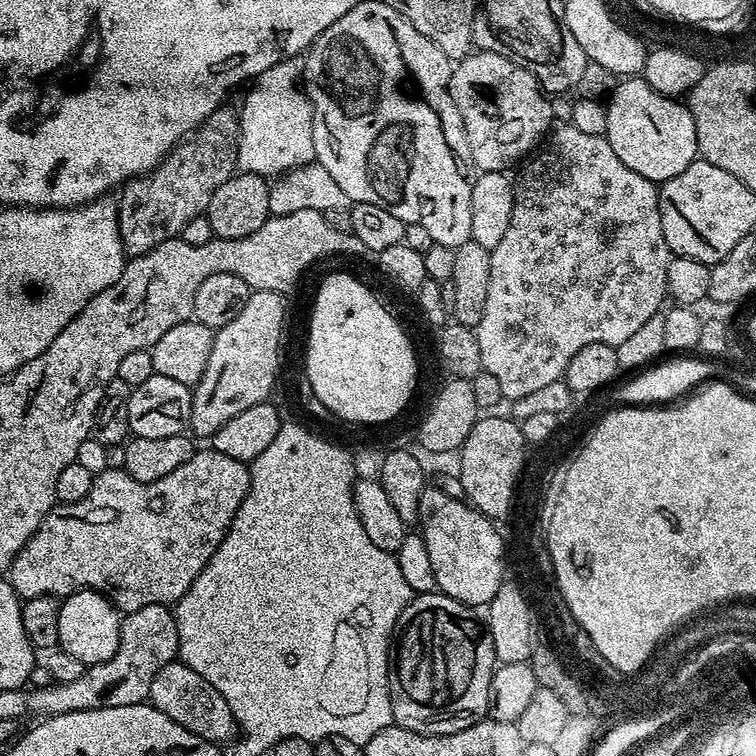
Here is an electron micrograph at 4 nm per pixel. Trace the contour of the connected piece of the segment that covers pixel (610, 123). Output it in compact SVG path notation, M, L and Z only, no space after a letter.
M624 78L617 83L612 95L607 97L606 107L606 130L610 146L614 146L614 154L618 154L618 158L622 158L622 162L626 162L634 174L642 174L642 178L653 182L663 182L674 178L674 174L682 174L686 166L697 160L698 138L694 134L694 118L687 103L658 94L658 90L654 90L654 86L642 78Z

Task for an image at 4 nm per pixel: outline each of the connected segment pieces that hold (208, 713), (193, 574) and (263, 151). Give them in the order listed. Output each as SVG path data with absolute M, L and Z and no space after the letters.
M173 662L162 666L158 674L154 674L154 682L150 682L150 694L148 700L155 708L162 710L166 718L174 718L178 726L186 726L190 734L198 734L198 738L208 740L211 744L223 745L223 740L228 740L238 732L238 725L226 698L214 690L202 674L190 670L190 666L179 662Z
M211 446L205 448L158 482L138 482L129 472L108 468L92 478L86 498L73 504L57 503L8 567L6 579L21 601L39 596L63 598L81 588L91 588L107 596L124 614L142 610L142 606L175 605L226 538L226 530L250 486L250 468L245 461L230 458Z
M300 56L270 66L251 81L244 105L239 105L240 137L236 151L239 171L275 178L292 168L315 161L312 103L304 93L304 62Z

